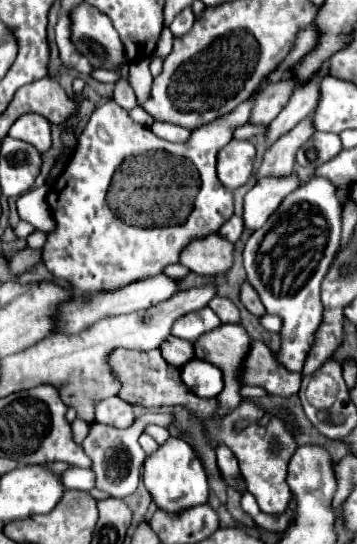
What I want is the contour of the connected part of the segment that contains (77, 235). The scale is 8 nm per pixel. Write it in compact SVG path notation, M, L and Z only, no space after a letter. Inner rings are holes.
M112 99L98 107L80 135L76 151L46 195L56 221L56 231L48 235L42 251L42 261L48 271L54 277L66 279L80 293L118 289L130 281L162 273L166 265L178 263L182 249L190 241L218 233L222 223L234 213L234 201L232 193L226 191L216 177L214 153L230 143L234 127L248 123L250 107L252 101L248 99L238 105L234 113L196 129L186 143L158 139L150 129L134 123ZM118 159L122 159L120 167L116 167Z

